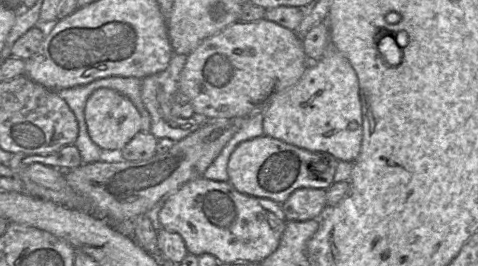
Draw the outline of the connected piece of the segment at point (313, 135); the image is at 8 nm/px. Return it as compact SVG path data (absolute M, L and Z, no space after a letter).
M331 44L316 62L309 62L297 83L277 93L263 112L263 135L311 152L327 152L338 161L354 162L361 150L363 137L359 80L350 62Z

